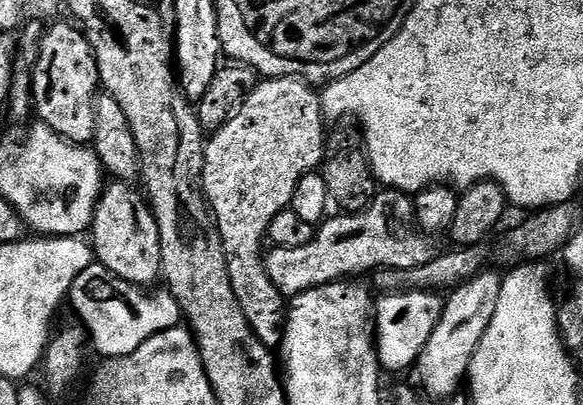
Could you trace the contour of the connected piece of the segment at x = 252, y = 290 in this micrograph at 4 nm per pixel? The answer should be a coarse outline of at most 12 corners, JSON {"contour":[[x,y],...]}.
{"contour":[[257,84],[204,146],[202,192],[230,287],[267,349],[286,299],[274,215],[324,163],[321,94]]}

